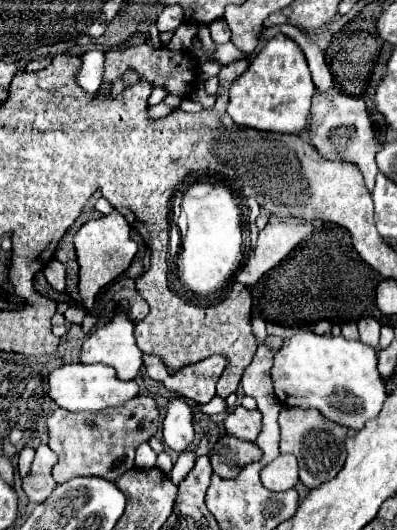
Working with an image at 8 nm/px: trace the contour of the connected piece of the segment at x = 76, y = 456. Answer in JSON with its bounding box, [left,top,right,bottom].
[45,394,159,484]

